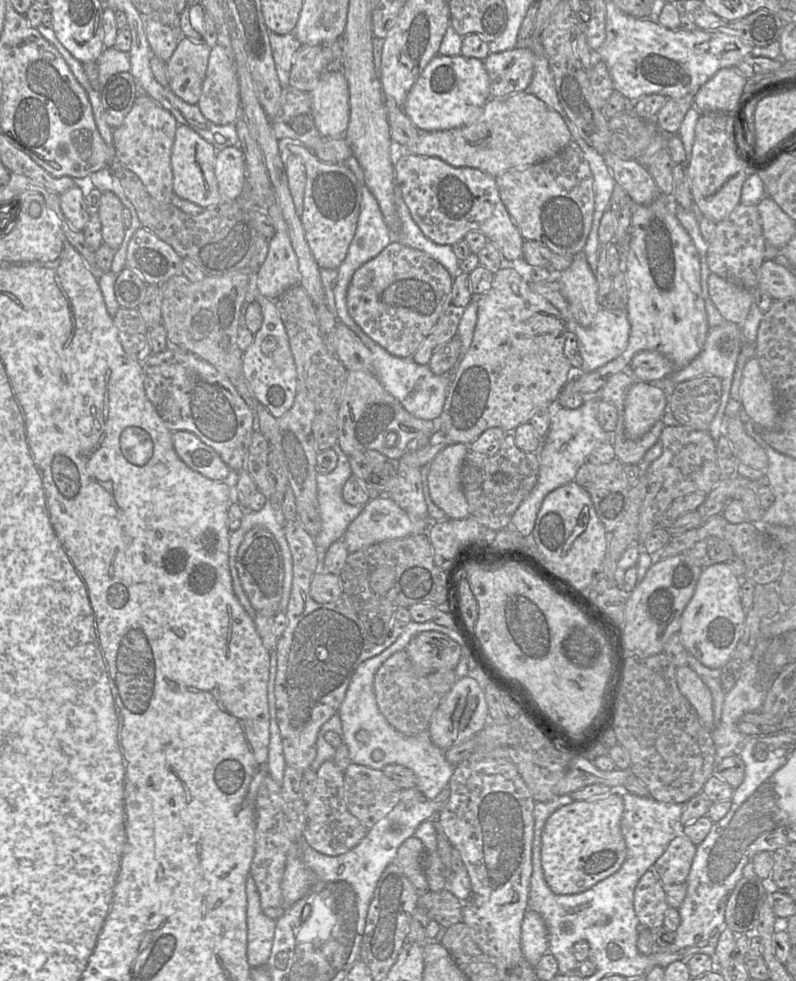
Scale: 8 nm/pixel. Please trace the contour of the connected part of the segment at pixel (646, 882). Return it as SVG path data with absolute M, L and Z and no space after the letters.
M649 869L640 878L634 892L634 909L640 927L662 927L668 907L663 884L656 872Z

